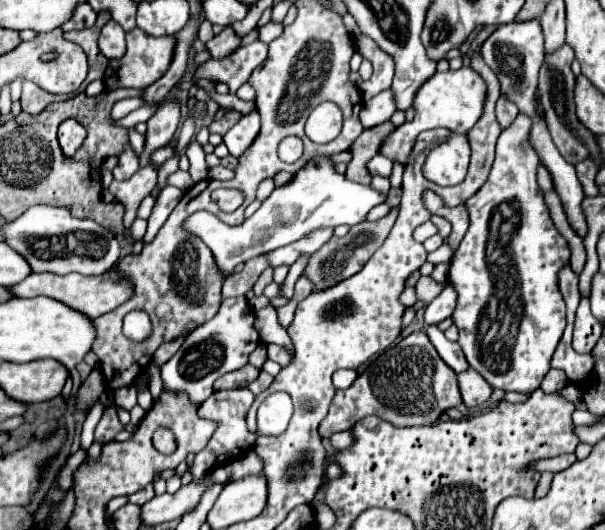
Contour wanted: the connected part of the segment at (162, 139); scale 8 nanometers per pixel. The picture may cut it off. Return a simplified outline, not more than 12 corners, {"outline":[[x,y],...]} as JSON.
{"outline":[[177,98],[165,100],[147,120],[141,166],[167,146],[181,120]]}

